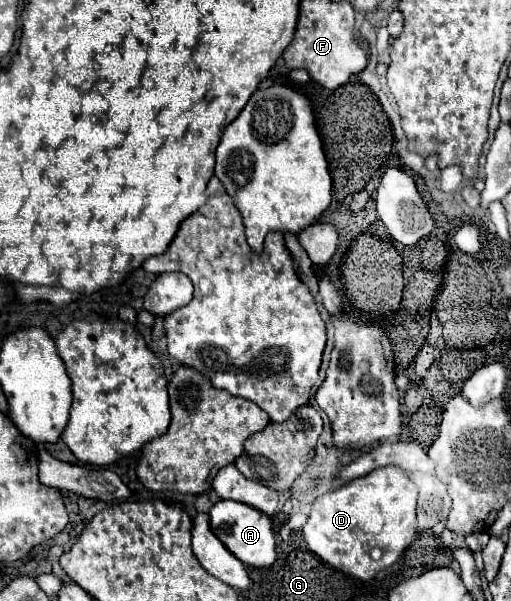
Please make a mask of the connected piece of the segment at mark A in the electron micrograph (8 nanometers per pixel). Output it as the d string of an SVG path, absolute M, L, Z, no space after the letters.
M220 499L210 511L210 525L214 535L228 547L230 553L234 553L244 565L252 567L272 567L278 559L276 553L276 537L274 537L274 527L272 519L268 515L262 515L262 511L254 511L250 505L242 505L238 501L228 501Z

